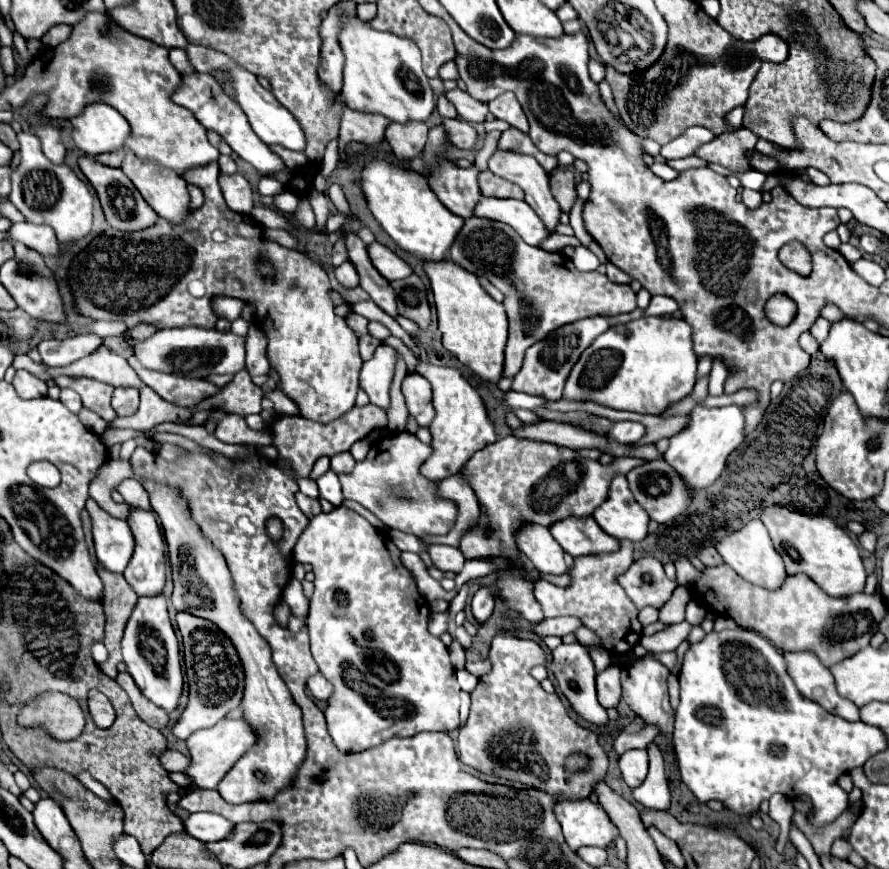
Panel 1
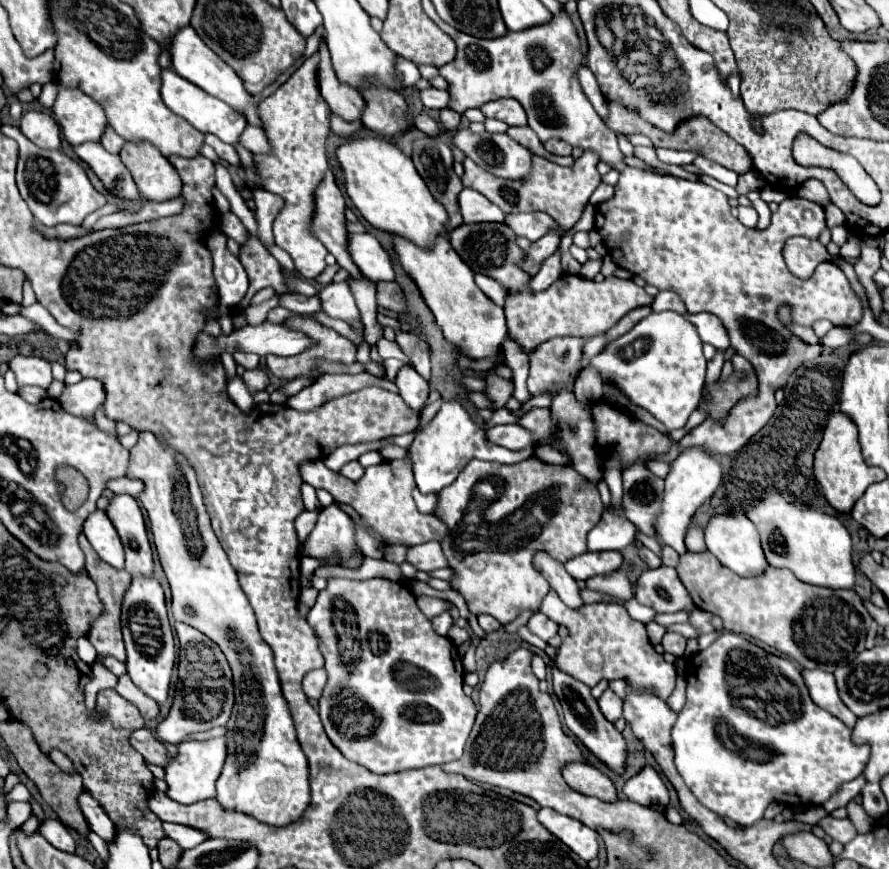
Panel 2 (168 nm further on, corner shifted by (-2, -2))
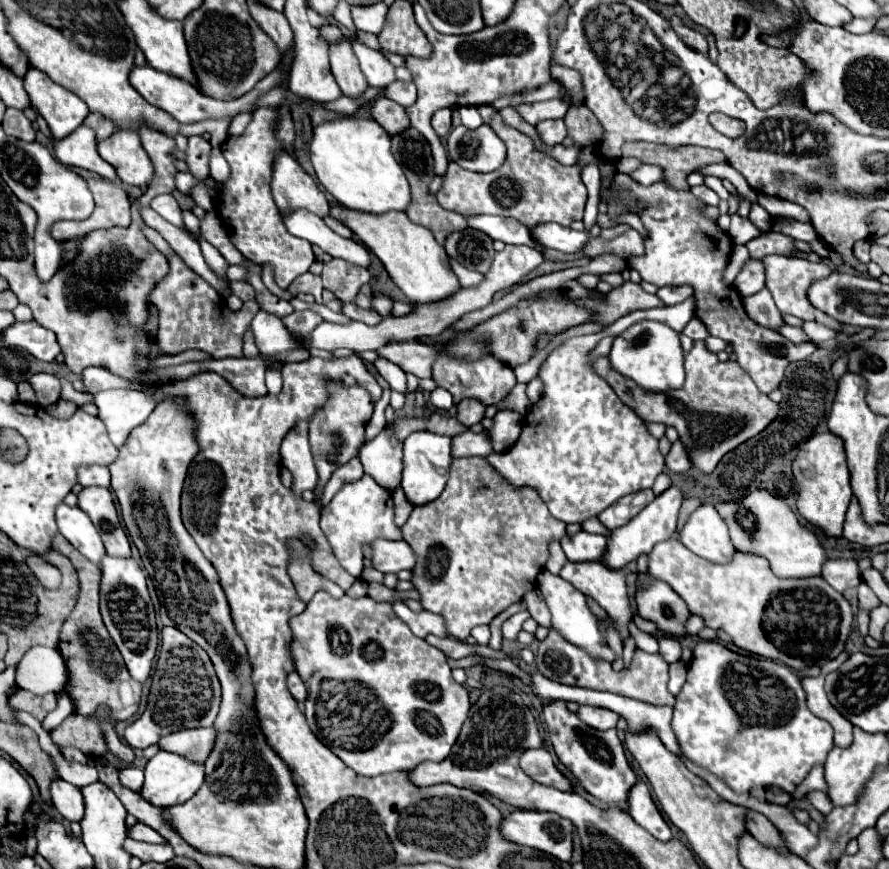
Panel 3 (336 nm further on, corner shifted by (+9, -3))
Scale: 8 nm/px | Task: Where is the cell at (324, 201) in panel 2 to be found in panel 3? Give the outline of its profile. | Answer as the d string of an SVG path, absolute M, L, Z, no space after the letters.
M277 153L271 175L271 193L279 209L307 209L319 217L329 215L329 203L315 179L303 171L303 167L289 157L289 153Z

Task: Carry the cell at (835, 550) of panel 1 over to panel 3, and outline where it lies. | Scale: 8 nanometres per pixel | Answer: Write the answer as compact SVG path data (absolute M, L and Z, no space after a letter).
M757 489L741 501L715 503L715 509L725 519L735 549L751 551L765 557L771 563L771 569L777 577L797 579L797 577L821 575L821 567L825 563L825 549L821 547L819 539L809 529L799 525L793 511L781 497L775 497L769 491Z

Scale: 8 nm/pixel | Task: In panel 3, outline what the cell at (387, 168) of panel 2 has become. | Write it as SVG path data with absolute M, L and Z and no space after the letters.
M341 117L323 121L313 129L311 141L311 163L315 169L315 179L345 207L365 213L385 213L385 211L405 211L409 205L409 183L391 155L391 141L389 135L379 127L377 121L365 117Z

